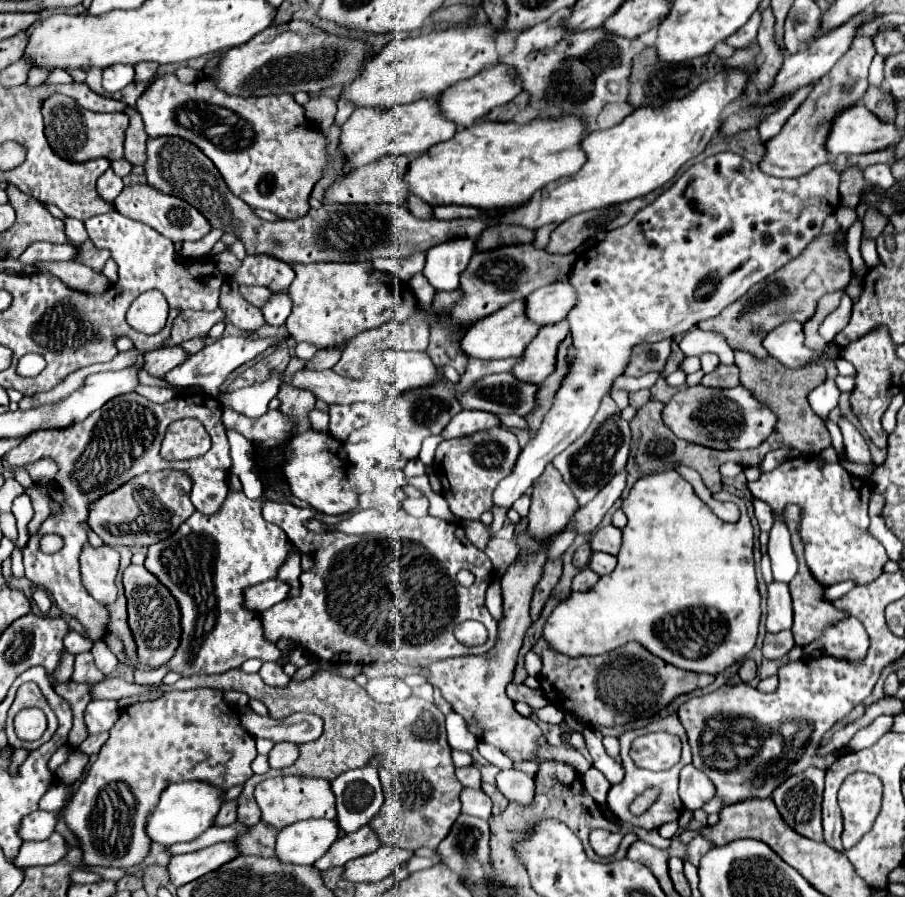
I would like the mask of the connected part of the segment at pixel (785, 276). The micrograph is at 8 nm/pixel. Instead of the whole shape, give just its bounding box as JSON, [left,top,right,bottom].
[697,234,851,360]

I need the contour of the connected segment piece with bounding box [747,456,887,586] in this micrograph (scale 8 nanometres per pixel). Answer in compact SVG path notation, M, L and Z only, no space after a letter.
M813 456L791 458L747 486L753 496L771 504L773 510L781 512L783 504L787 502L803 508L799 534L805 544L807 566L821 586L831 586L845 580L867 584L883 572L887 552L875 536L869 536L867 528L867 498L871 494L871 486L847 474L841 464L823 464Z

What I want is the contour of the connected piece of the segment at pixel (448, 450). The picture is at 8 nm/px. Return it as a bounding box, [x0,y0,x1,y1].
[435,428,521,520]

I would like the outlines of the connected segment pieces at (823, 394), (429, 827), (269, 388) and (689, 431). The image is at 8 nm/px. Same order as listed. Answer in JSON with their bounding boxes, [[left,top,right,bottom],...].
[[809,380,839,422],[157,662,463,850],[219,374,281,418],[663,386,777,450]]

